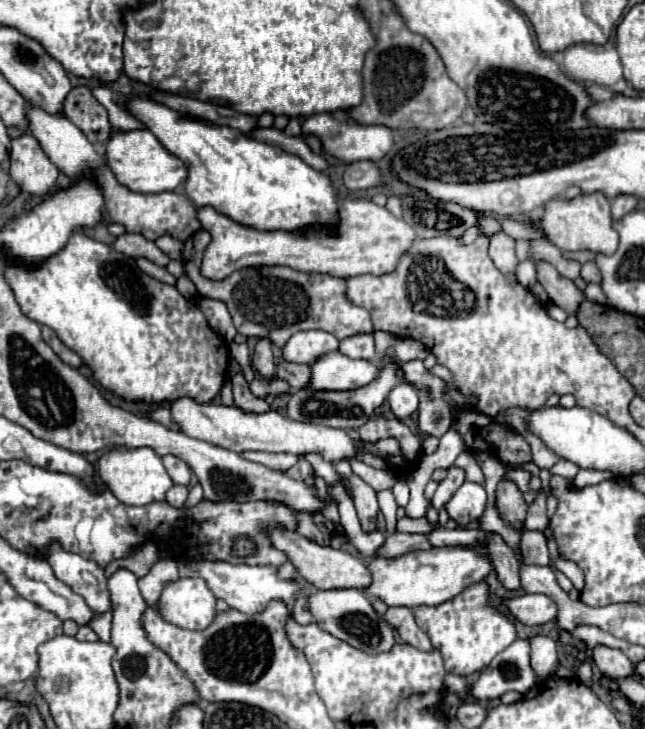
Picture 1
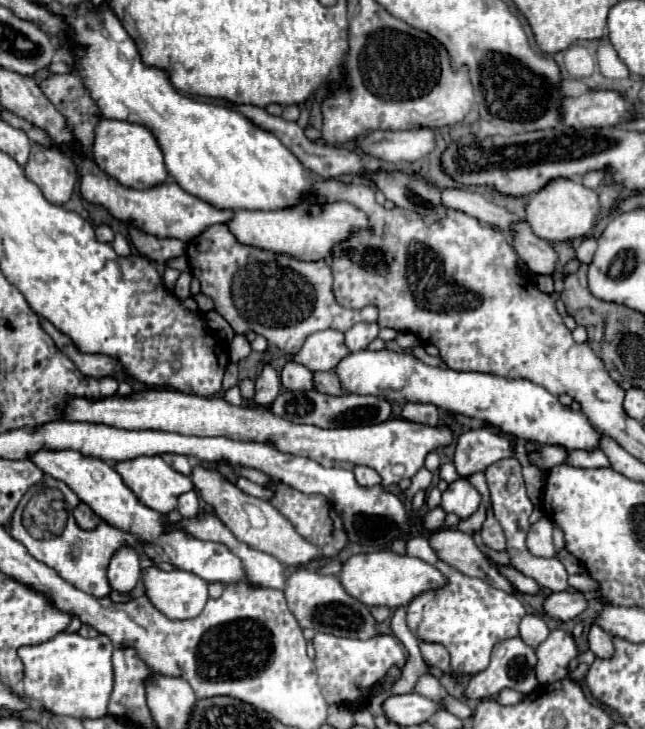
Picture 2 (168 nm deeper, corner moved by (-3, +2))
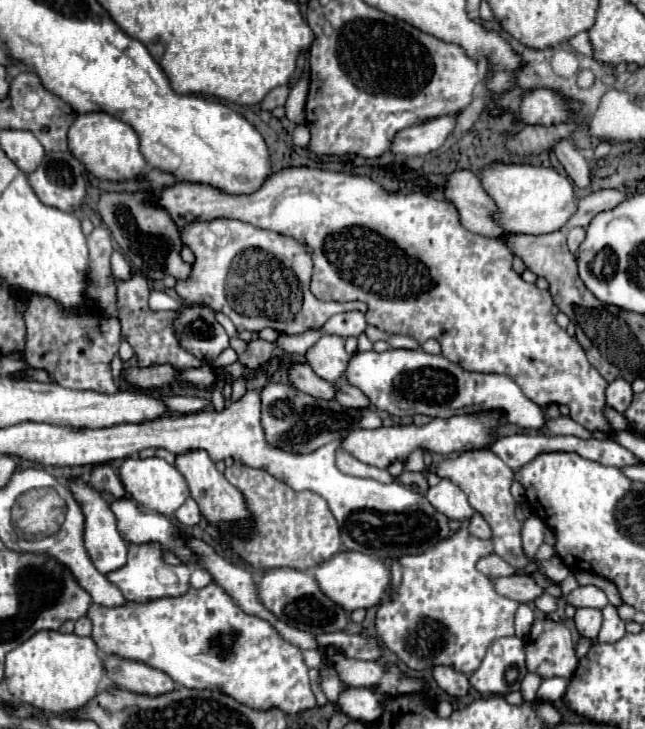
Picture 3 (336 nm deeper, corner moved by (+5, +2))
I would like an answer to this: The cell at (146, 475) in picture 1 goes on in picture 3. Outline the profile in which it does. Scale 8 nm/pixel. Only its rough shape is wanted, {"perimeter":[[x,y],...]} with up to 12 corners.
{"perimeter":[[159,457],[119,467],[125,491],[173,517],[189,497],[185,477]]}

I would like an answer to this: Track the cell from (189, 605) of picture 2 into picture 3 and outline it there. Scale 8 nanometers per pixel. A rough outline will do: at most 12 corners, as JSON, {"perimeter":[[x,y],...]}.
{"perimeter":[[129,543],[109,573],[127,601],[189,591],[189,567],[167,565],[161,547]]}

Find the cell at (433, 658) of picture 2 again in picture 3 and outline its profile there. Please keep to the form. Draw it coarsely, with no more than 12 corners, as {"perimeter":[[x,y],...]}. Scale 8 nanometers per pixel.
{"perimeter":[[433,667],[437,685],[453,697],[469,691],[463,673],[451,667]]}

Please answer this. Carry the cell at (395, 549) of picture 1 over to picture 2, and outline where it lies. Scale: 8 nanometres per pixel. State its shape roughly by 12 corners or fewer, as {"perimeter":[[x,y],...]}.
{"perimeter":[[441,529],[429,541],[469,577],[515,593],[515,585],[479,551],[473,537]]}

